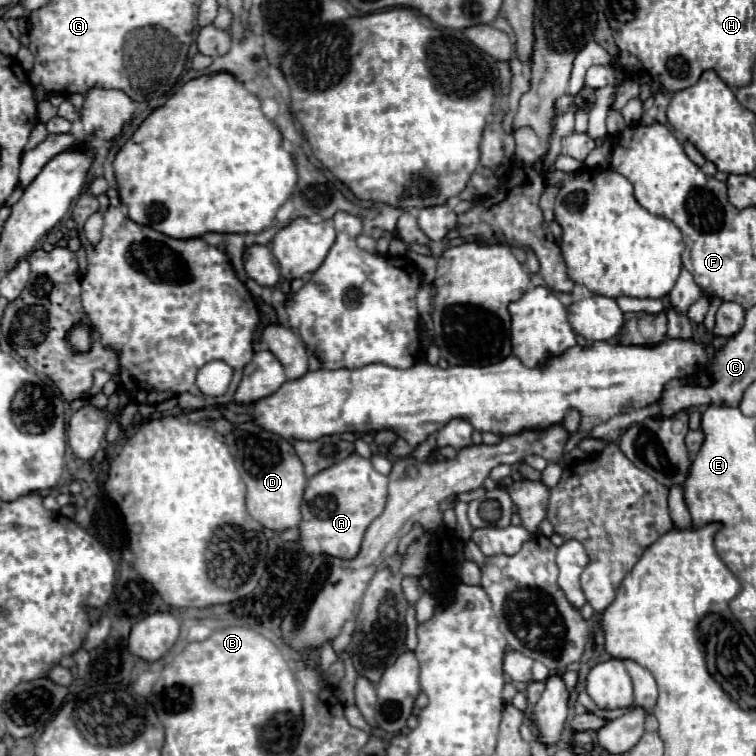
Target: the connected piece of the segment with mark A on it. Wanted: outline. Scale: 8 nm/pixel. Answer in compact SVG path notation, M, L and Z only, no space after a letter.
M350 454L336 466L322 470L316 478L308 480L302 522L300 522L300 544L308 554L328 554L336 558L354 558L360 552L360 538L370 526L372 518L384 510L388 478L376 472L368 458Z

